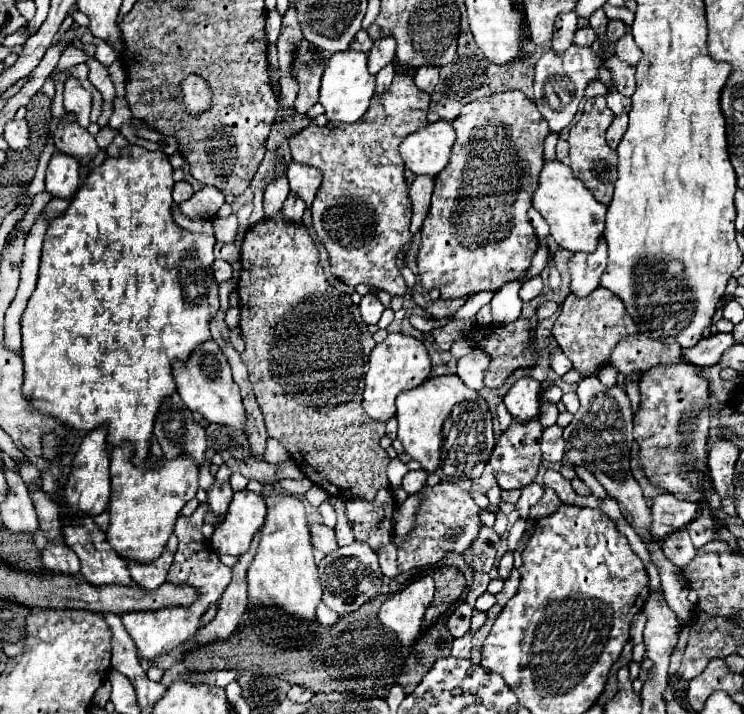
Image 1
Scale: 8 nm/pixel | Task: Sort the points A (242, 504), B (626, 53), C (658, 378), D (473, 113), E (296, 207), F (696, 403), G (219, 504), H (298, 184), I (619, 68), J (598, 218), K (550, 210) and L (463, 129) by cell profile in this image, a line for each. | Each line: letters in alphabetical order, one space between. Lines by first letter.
A
B
C F
D L
E
G
H
I
J K

